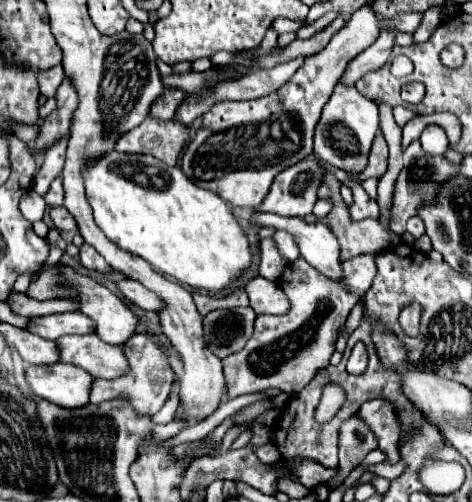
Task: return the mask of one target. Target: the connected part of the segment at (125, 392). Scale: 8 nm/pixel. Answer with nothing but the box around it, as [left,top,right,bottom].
[90,332,176,416]

